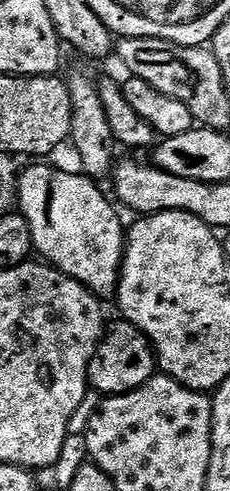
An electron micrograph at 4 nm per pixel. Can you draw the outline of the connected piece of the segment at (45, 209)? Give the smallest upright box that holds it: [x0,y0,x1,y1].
[18,161,125,297]

